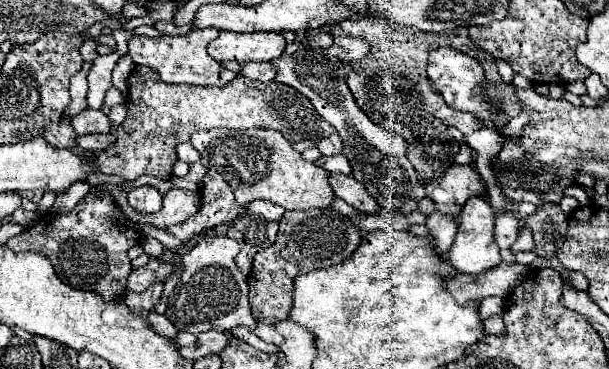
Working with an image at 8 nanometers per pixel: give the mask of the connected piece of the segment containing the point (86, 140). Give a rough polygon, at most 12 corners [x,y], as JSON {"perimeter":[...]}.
{"perimeter":[[84,135],[78,145],[84,151],[100,153],[116,143],[116,135]]}

